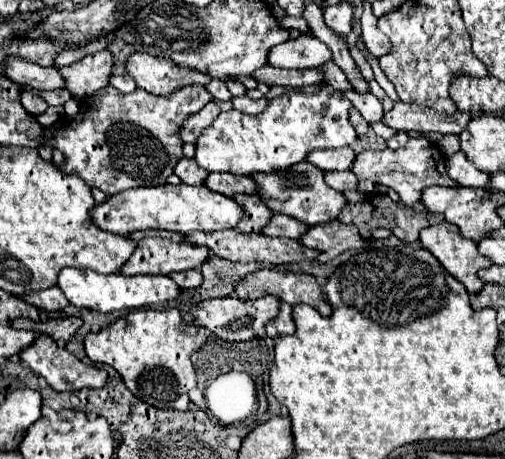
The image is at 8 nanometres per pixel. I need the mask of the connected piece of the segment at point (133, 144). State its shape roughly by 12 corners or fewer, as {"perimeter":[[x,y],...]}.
{"perimeter":[[99,89],[47,127],[61,173],[107,197],[165,185],[213,95]]}

